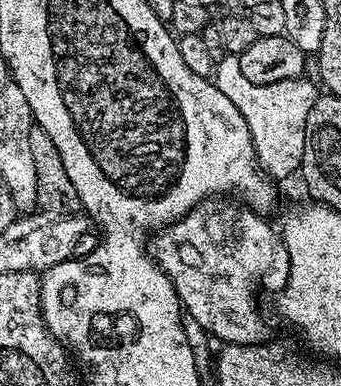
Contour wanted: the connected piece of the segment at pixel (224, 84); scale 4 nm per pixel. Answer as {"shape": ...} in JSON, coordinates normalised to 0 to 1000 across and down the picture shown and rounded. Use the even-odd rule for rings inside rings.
{"shape":[[[663,137],[633,163],[625,210],[683,275],[718,303],[742,352],[751,417],[762,433],[804,464],[842,461],[886,438],[894,389],[894,311],[906,282],[938,249],[933,220],[906,202],[824,207],[806,218],[733,215],[707,184],[698,142]]]}

